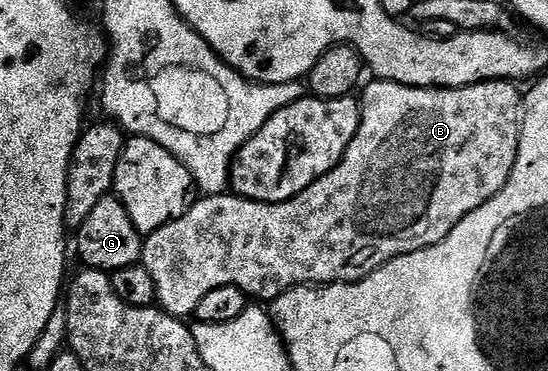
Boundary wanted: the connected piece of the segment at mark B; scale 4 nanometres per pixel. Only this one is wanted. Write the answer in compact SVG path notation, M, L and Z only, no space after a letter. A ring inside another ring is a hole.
M372 80L368 87L363 87L359 95L360 123L358 132L354 132L354 140L350 140L350 148L342 156L340 163L326 176L314 180L310 188L306 188L298 196L285 202L255 202L249 198L237 198L231 192L201 197L193 201L192 207L170 224L158 228L158 232L147 235L142 242L142 264L146 272L150 272L150 280L154 280L156 302L159 309L174 318L188 320L195 315L198 303L206 292L214 292L214 288L237 286L247 294L249 299L270 304L278 295L284 294L295 286L309 284L335 284L337 282L360 282L366 276L373 274L379 266L384 266L398 256L406 256L410 252L418 252L446 240L449 232L456 227L470 212L474 212L482 204L486 204L510 180L510 172L514 172L514 164L518 156L520 143L520 124L522 121L522 94L516 91L517 83L512 80L497 80L494 82L475 82L473 86L462 88L418 88L403 86L397 82L381 82Z

